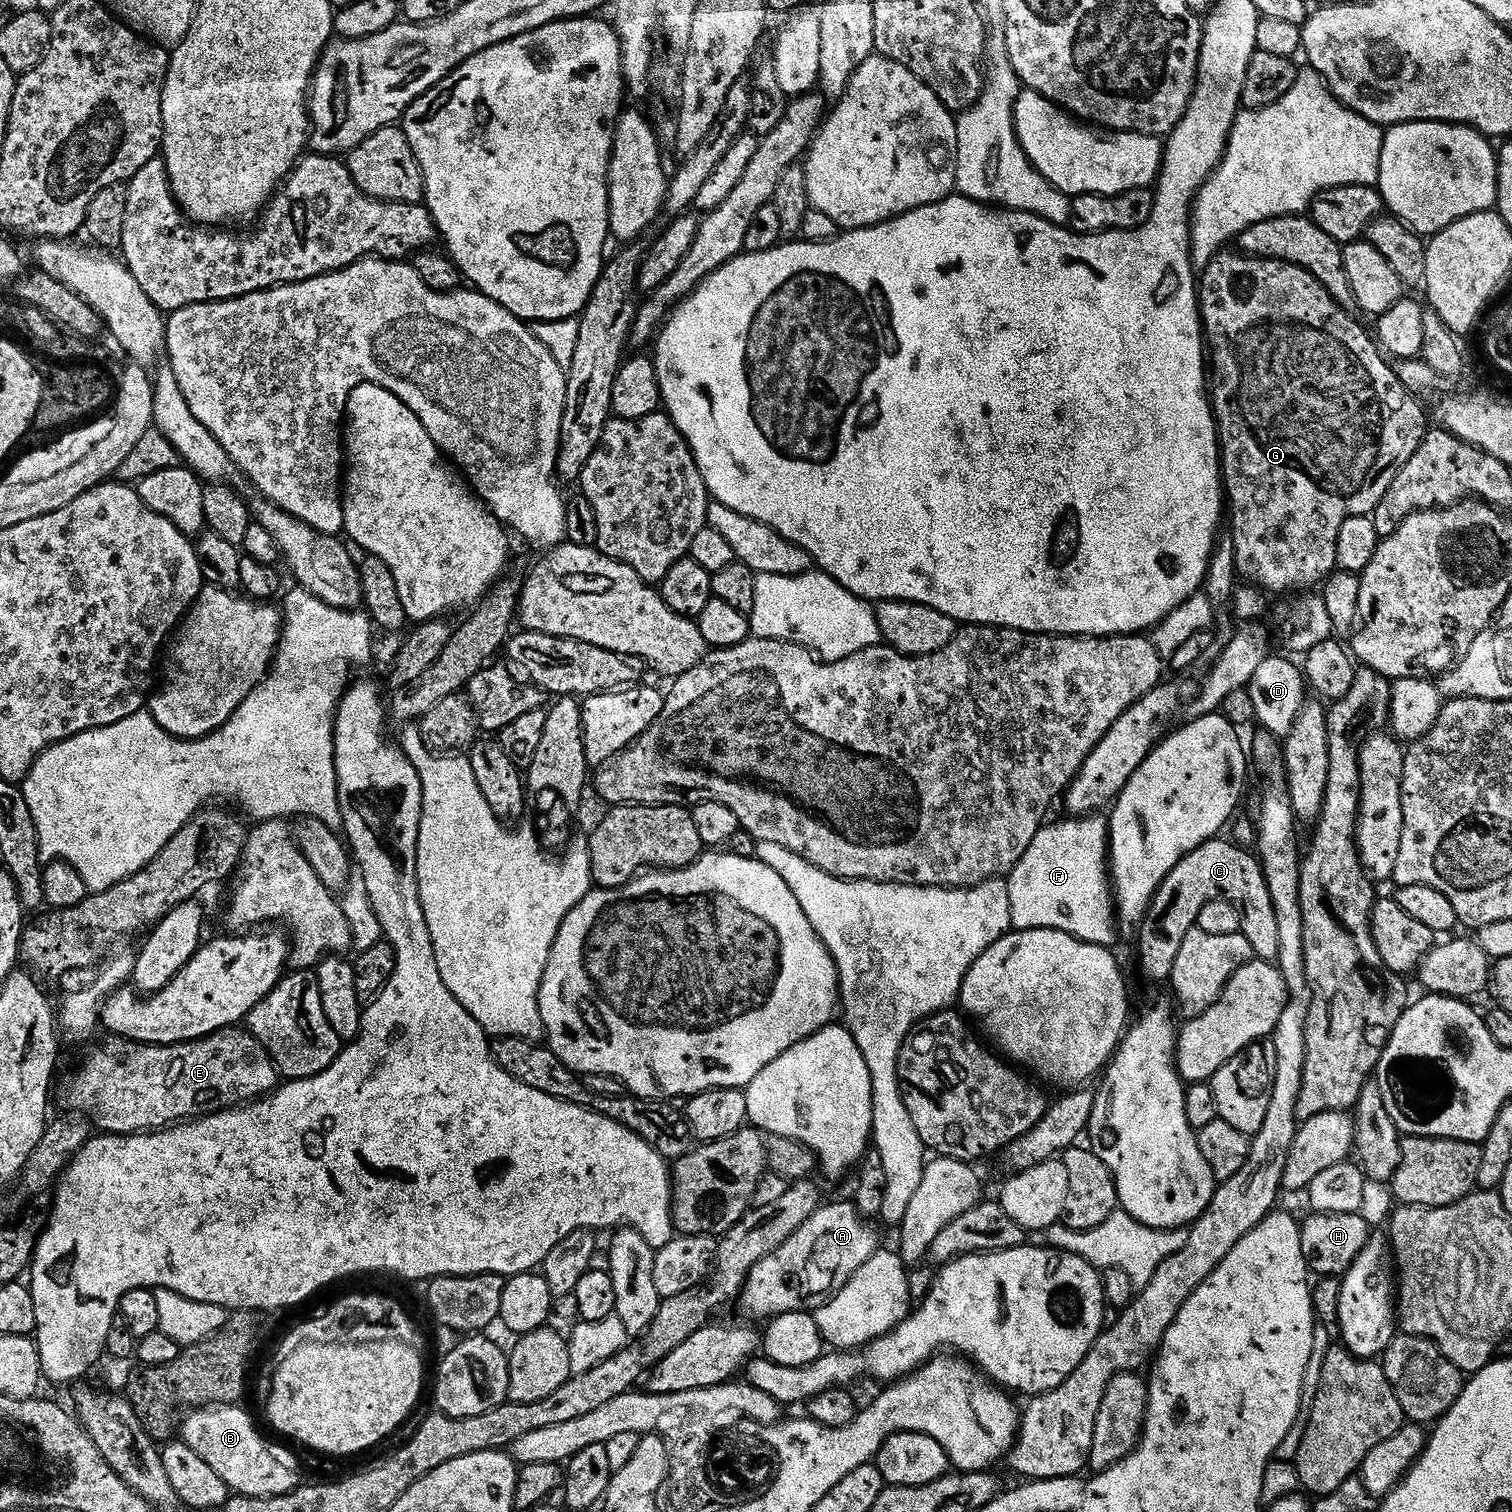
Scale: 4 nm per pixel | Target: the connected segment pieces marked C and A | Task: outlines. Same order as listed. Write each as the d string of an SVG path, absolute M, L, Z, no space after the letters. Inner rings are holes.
M1224 839L1207 840L1193 852L1181 856L1178 866L1160 883L1148 915L1138 928L1140 968L1150 979L1167 981L1171 977L1177 943L1196 927L1202 906L1211 900L1225 900L1238 910L1240 931L1259 959L1274 962L1278 958L1278 918L1274 914L1274 902L1270 902L1270 886L1266 886L1264 869L1247 847Z
M855 1203L827 1204L817 1208L814 1214L810 1214L810 1218L806 1218L806 1222L802 1222L802 1226L798 1226L798 1230L794 1230L794 1234L790 1234L790 1238L786 1238L786 1242L782 1242L782 1246L766 1254L762 1262L748 1271L738 1297L738 1305L740 1304L746 1315L771 1318L779 1316L781 1312L812 1312L820 1307L825 1298L844 1288L852 1275L881 1247L875 1230L868 1225L871 1223L865 1219Z

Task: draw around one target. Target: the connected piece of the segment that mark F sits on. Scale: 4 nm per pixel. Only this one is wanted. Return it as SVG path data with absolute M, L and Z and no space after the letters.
M1089 814L1067 818L1068 820L1060 820L1057 824L1052 824L1053 822L1045 823L1044 827L1040 829L1039 834L1034 838L1034 842L1030 842L1030 850L1026 850L1026 854L1022 854L1022 858L1016 863L1014 870L1008 873L1006 877L1010 890L1010 918L1012 919L1013 929L1053 928L1091 944L1115 945L1116 932L1112 929L1112 920L1114 924L1114 892L1110 887L1110 824L1105 817L1104 820L1102 817L1103 815L1100 814Z

